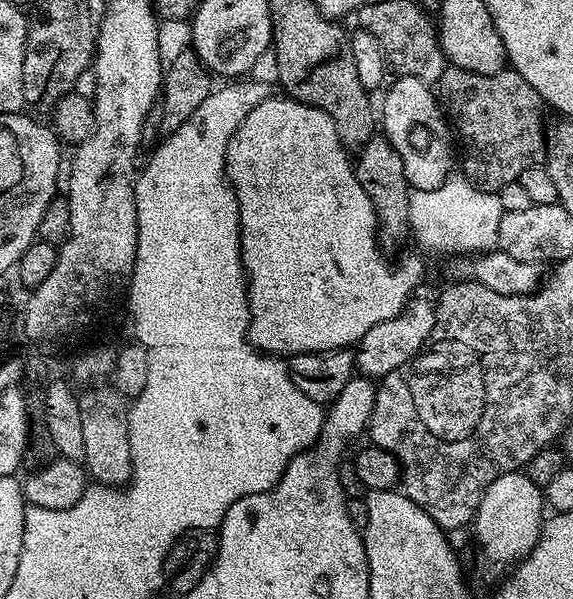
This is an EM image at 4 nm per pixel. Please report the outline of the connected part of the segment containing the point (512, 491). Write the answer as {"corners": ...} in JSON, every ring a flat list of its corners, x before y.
{"corners":[[524,472,501,474,488,484,472,523,474,542,478,545,474,554,474,570,484,581,497,583,532,552,542,535,542,494,543,487,532,484]]}

